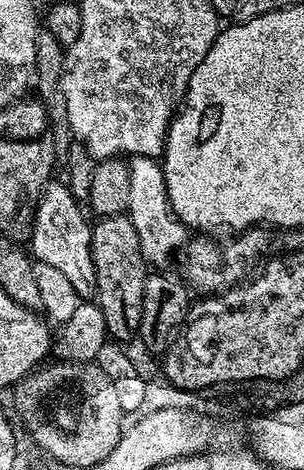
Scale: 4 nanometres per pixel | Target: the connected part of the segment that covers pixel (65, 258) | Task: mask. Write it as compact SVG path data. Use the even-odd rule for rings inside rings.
M47 183L42 190L42 196L38 200L38 206L34 210L34 222L32 231L28 237L32 256L37 263L53 266L61 270L68 278L77 292L77 297L89 299L95 295L95 267L91 258L91 234L93 232L90 222L84 218L79 201L71 198L70 189L65 183ZM58 200L66 200L62 204L62 213L58 213ZM34 247L34 252L33 248Z

